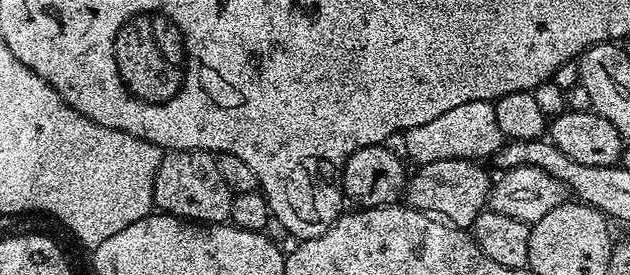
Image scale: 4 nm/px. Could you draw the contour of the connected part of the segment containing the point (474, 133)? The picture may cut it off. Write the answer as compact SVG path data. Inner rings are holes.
M492 101L465 102L462 106L453 106L453 110L445 110L445 114L437 114L433 122L425 122L425 126L413 126L404 132L407 160L412 165L441 162L442 160L482 161L482 156L494 157L504 139L497 126L497 114Z

